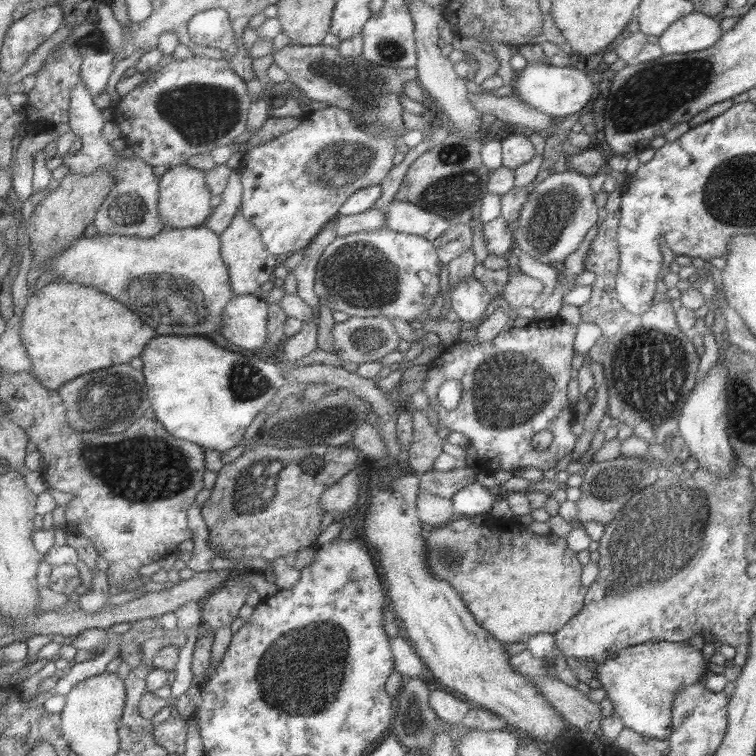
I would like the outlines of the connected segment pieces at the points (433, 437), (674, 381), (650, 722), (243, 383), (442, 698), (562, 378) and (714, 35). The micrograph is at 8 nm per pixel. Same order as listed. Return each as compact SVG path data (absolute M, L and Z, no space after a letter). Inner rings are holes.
M411 409L411 414L413 444L407 450L408 466L411 472L421 475L442 454L443 441L437 436L437 426L429 424L424 411Z
M619 211L607 213L605 219L598 222L597 234L591 241L582 261L583 270L593 272L595 280L590 286L591 294L589 300L579 306L579 314L582 321L593 323L601 330L601 335L588 350L588 356L591 361L601 365L601 372L604 375L608 393L607 409L611 419L618 421L619 425L625 424L630 427L633 436L645 440L649 445L663 445L665 441L668 441L671 454L683 458L689 456L690 453L685 447L680 432L677 430L678 421L689 392L698 382L696 373L700 355L695 353L696 346L685 337L685 333L681 332L677 326L675 311L671 307L671 299L665 293L668 288L661 281L662 274L659 274L657 278L651 306L641 315L630 314L617 300L614 282L619 262L617 241L615 241L617 226L619 226L619 214ZM663 352L671 352L671 356L665 358Z
M649 639L647 642L617 650L612 658L605 660L600 666L596 666L597 672L594 676L601 682L602 689L605 690L604 698L607 698L612 704L612 713L617 714L617 718L623 722L624 727L647 738L667 739L672 730L671 701L681 687L701 683L701 676L710 674L705 666L706 661L701 650L692 648L686 641L667 642Z
M159 335L153 338L153 342L149 342L149 350L145 350L141 354L140 358L143 361L143 370L149 382L148 387L151 392L149 396L152 400L152 409L155 411L156 419L159 420L170 434L173 434L176 438L181 438L188 442L196 443L198 446L204 447L208 450L217 450L218 452L227 452L231 448L235 448L245 440L245 432L249 426L254 425L258 420L258 415L270 404L271 400L277 396L279 388L289 385L288 378L286 378L286 372L284 372L283 365L279 361L265 362L257 355L246 352L233 352L233 350L227 350L218 346L215 342L207 340L207 338L201 338L198 335Z
M437 687L429 694L429 707L446 723L462 723L465 713L473 708L473 704L446 689Z
M555 316L551 319L530 320L530 322L524 327L511 327L507 331L501 330L495 335L495 338L491 338L491 340L485 342L456 341L450 346L445 347L439 357L436 357L429 362L429 367L426 371L426 378L422 385L422 391L427 399L429 399L429 406L435 411L435 413L437 413L437 417L439 417L438 424L447 427L450 431L460 432L467 439L467 446L471 446L475 449L477 457L479 456L479 462L483 464L483 458L485 458L487 464L493 466L495 470L506 470L514 473L516 470L527 468L528 466L533 466L533 468L538 468L542 471L555 467L558 460L565 455L572 453L576 442L576 436L574 436L570 430L570 427L573 424L574 414L572 409L568 408L568 399L566 396L567 383L571 380L570 362L574 353L573 342L575 331L576 326L567 324L559 316ZM445 380L457 380L461 384L462 392L461 399L459 400L460 404L454 410L445 410L445 408L442 408L436 400L439 383ZM540 430L549 430L553 435L553 440L551 440L551 444L549 444L545 450L534 450L533 446L531 446L531 440L534 434L537 434Z
M694 10L671 23L657 44L663 54L693 54L709 49L723 34L717 19Z

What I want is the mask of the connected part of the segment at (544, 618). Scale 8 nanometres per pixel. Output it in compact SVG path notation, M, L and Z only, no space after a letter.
M458 516L442 528L433 528L425 536L425 561L429 571L447 581L459 593L475 622L501 644L527 642L533 634L556 633L584 605L586 587L579 582L582 566L564 538L551 533L539 535L527 528L489 528L476 525L469 517Z

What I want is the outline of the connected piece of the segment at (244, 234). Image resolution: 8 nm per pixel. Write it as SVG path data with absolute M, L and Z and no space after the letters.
M243 206L237 210L231 226L221 235L222 254L231 272L231 282L236 294L260 293L260 288L274 279L277 257L266 249L261 230L249 222L243 214Z

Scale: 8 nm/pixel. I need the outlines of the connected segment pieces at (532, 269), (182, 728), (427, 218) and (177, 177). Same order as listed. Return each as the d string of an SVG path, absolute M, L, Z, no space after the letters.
M513 245L510 252L517 256L519 272L536 278L541 281L543 285L541 294L539 294L533 301L533 304L531 304L531 307L537 310L553 291L553 287L556 284L555 280L557 280L557 275L560 273L557 271L557 268L549 265L549 261L542 262L541 260L537 260L537 258L533 258L525 254L525 252L521 252L521 248L517 248L517 246Z
M179 713L169 716L158 725L155 730L155 739L159 745L165 747L170 754L183 755L187 750L187 734L189 734L189 724L183 720Z
M392 200L383 209L387 216L385 228L403 234L416 234L429 241L435 240L450 225L446 218L409 202Z
M186 163L169 167L167 172L161 176L159 214L168 228L200 227L213 214L212 200L214 195L209 189L206 176L207 171L193 168Z

